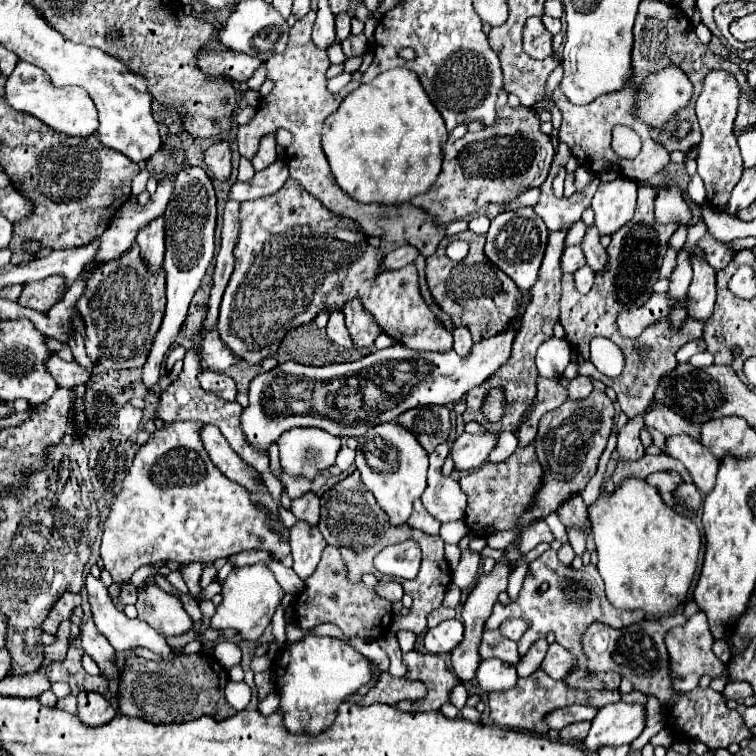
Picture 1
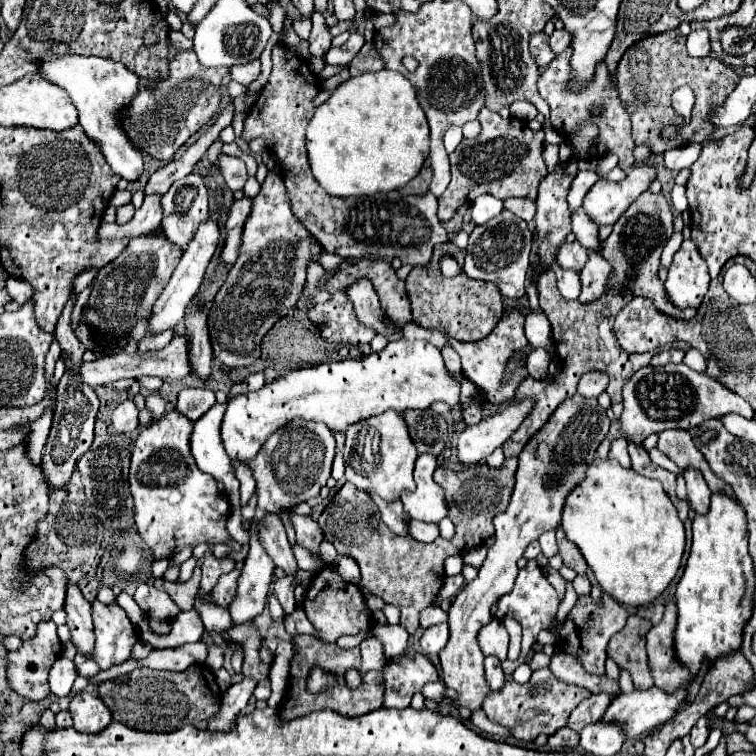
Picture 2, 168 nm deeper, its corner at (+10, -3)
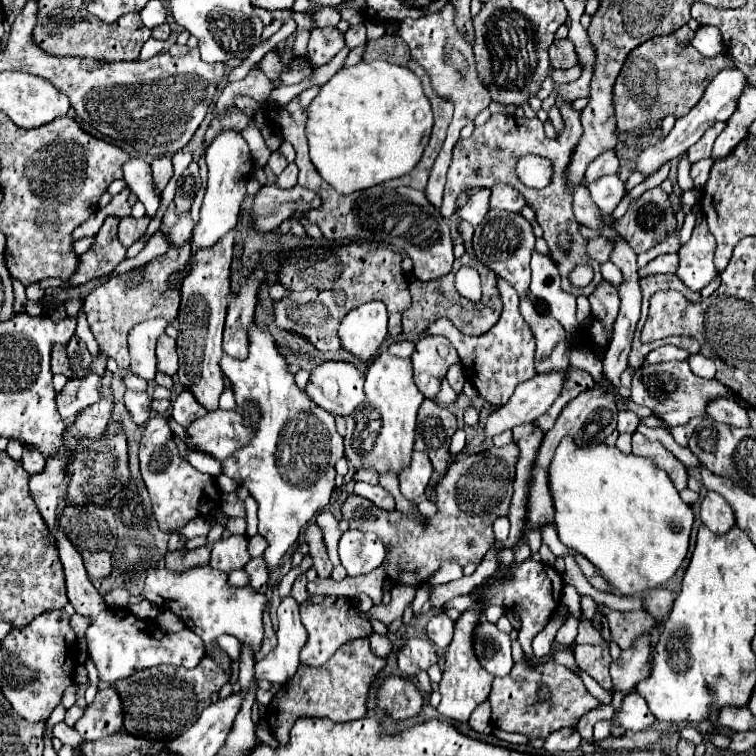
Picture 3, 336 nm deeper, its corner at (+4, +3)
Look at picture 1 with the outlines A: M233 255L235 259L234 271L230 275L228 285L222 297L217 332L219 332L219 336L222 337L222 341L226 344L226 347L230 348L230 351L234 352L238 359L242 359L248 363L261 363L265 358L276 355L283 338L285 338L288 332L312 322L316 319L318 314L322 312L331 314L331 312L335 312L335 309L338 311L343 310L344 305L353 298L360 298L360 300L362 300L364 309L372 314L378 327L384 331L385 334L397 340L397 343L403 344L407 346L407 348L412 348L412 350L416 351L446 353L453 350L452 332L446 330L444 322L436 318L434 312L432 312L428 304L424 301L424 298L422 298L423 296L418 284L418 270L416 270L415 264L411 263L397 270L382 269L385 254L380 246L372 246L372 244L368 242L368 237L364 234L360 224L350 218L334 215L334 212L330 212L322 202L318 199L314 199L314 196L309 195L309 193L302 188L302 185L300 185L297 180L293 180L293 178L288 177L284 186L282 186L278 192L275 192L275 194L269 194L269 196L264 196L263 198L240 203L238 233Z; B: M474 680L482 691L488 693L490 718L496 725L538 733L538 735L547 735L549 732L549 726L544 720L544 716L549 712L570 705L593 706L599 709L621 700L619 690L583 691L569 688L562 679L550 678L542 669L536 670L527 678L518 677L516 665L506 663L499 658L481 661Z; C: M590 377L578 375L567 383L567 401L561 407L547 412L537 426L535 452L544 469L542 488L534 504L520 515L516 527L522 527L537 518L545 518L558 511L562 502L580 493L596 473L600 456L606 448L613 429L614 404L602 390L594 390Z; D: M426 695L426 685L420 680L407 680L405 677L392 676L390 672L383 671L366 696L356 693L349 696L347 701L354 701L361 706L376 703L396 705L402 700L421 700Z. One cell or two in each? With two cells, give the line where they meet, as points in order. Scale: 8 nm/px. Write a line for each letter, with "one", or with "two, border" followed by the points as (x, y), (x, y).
A: one
B: two, border (519, 677), (513, 686), (501, 690), (492, 690), (488, 693)
C: two, border (593, 389), (585, 397), (567, 401)
D: one

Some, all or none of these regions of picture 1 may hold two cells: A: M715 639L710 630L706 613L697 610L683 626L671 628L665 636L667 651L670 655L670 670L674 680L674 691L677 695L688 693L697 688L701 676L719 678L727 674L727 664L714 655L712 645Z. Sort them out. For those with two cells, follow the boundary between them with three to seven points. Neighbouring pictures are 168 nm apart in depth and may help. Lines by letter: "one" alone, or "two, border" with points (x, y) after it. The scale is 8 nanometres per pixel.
A: one

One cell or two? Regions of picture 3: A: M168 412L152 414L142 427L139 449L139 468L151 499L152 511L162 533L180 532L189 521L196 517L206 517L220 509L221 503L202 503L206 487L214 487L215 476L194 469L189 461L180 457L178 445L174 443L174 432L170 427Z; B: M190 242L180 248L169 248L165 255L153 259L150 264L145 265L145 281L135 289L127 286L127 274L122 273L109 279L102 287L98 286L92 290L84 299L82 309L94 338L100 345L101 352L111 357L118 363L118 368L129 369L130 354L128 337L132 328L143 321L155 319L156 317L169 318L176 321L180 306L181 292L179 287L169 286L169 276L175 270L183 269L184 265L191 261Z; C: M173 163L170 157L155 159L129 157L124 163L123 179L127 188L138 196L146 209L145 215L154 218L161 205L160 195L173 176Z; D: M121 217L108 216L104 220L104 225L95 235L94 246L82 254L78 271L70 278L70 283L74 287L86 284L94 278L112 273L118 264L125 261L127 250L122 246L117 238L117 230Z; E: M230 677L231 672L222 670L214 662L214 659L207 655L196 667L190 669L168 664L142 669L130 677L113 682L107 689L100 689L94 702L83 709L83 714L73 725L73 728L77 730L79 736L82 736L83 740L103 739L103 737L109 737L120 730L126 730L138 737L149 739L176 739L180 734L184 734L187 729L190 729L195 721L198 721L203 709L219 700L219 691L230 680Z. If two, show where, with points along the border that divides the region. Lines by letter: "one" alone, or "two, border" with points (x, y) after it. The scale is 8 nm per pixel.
A: one
B: one
C: two, border (150, 160), (154, 191), (158, 195)
D: one
E: two, border (111, 685), (119, 698), (123, 729)

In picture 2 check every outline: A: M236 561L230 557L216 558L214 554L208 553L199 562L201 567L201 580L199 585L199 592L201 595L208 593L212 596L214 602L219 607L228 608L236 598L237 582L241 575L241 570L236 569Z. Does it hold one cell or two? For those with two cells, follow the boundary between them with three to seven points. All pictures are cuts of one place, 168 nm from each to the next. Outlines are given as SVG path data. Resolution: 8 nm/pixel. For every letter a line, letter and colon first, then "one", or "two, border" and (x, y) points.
A: two, border (234, 568), (225, 572), (217, 580), (209, 593)

